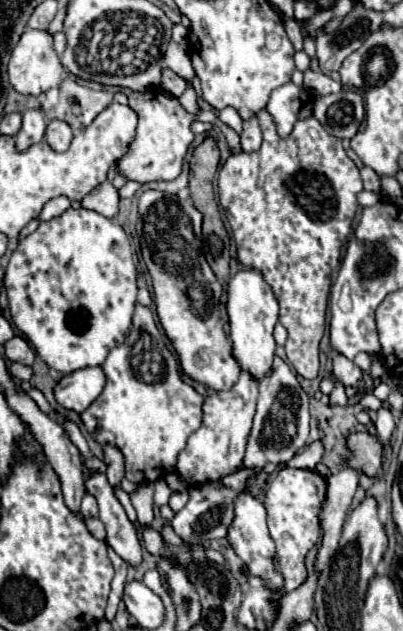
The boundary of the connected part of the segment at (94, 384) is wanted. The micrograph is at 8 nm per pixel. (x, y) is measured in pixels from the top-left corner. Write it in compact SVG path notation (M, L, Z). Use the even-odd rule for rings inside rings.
M101 367L79 369L79 371L63 377L57 383L55 399L65 409L83 413L83 409L87 409L87 405L91 405L91 401L95 401L95 397L99 397L105 381L107 381L107 377L103 377Z

